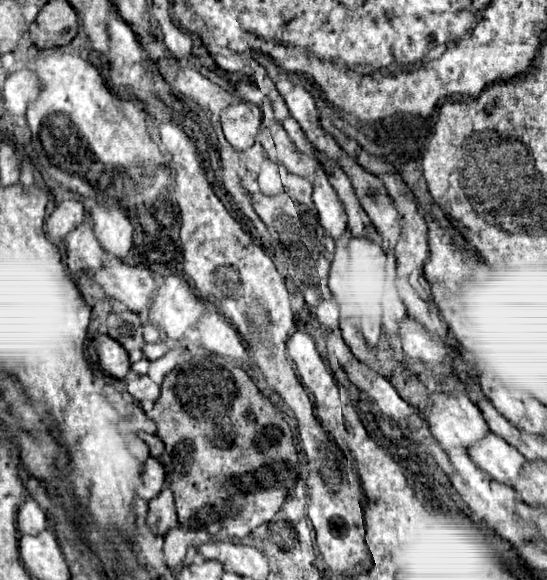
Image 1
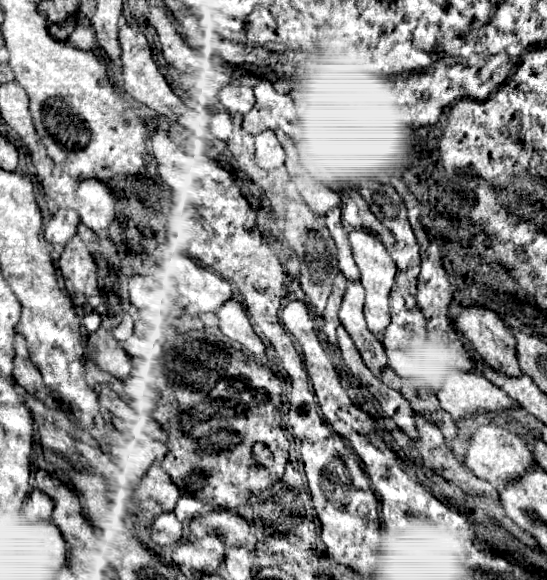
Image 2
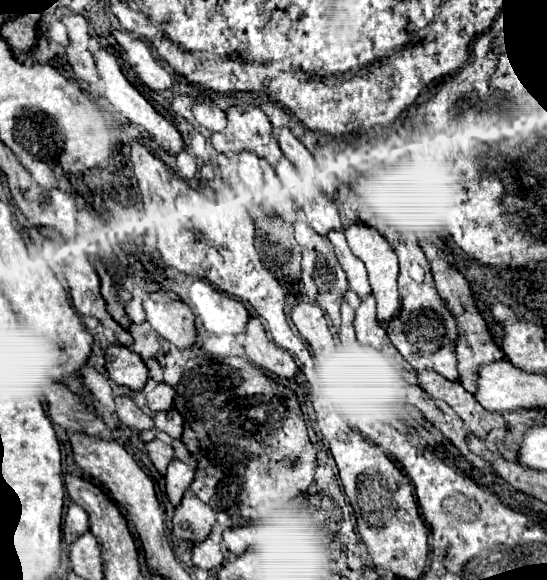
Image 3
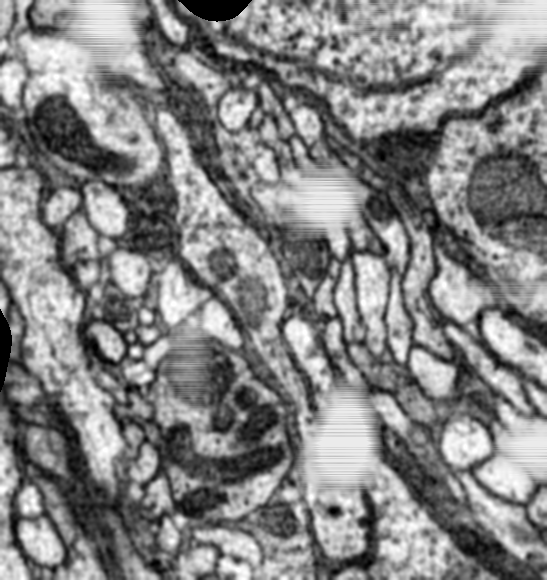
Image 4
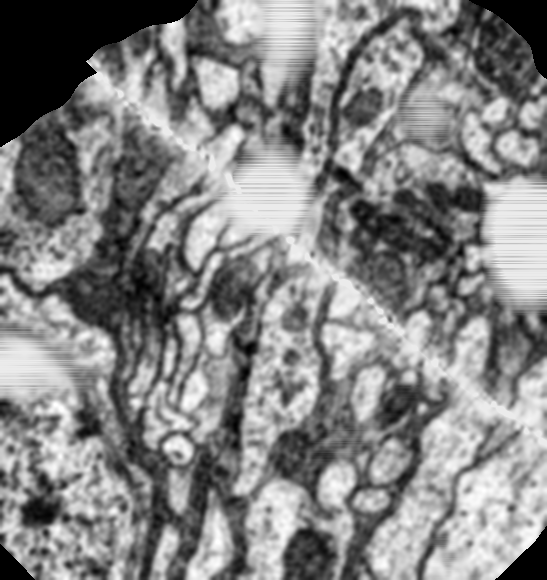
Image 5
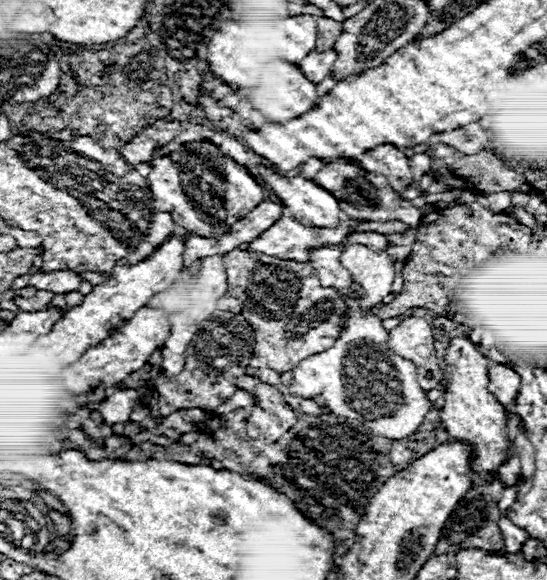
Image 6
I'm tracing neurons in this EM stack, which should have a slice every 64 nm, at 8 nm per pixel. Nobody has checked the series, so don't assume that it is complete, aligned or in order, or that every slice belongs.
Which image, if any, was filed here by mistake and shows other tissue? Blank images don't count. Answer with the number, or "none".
6

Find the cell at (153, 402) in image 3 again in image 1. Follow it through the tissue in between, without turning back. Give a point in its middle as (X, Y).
(143, 387)

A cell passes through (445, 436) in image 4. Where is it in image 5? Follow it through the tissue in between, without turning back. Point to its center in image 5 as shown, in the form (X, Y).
(240, 18)

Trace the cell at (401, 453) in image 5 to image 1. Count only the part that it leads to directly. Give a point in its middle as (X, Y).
(84, 253)

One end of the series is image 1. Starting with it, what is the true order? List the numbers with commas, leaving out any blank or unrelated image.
1, 4, 5, 2, 3

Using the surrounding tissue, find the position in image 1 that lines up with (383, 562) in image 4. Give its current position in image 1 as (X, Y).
(379, 547)

